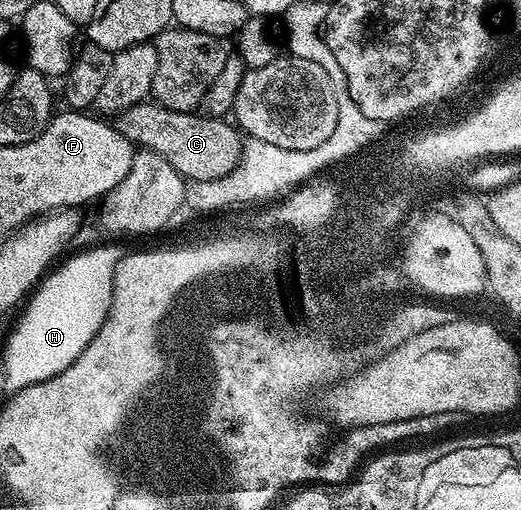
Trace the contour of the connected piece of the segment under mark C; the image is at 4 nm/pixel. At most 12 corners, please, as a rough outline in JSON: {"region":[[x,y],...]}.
{"region":[[147,100],[112,125],[189,181],[232,172],[244,140],[218,116]]}

